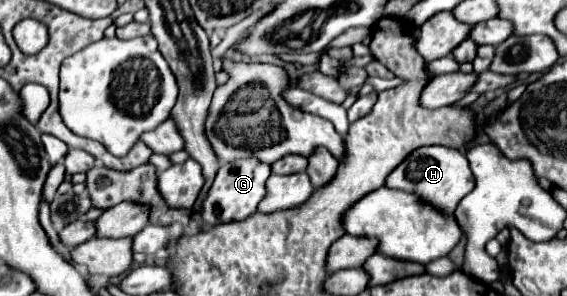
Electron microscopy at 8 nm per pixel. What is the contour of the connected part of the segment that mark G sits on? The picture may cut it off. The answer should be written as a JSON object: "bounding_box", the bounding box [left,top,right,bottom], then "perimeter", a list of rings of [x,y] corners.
{"bounding_box":[203,157,271,225],"perimeter":[[[247,157],[231,163],[223,163],[217,171],[217,177],[209,189],[209,195],[203,203],[203,219],[207,225],[221,225],[231,221],[243,221],[245,217],[257,211],[259,201],[265,197],[265,181],[271,173],[271,167],[257,157]]]}

